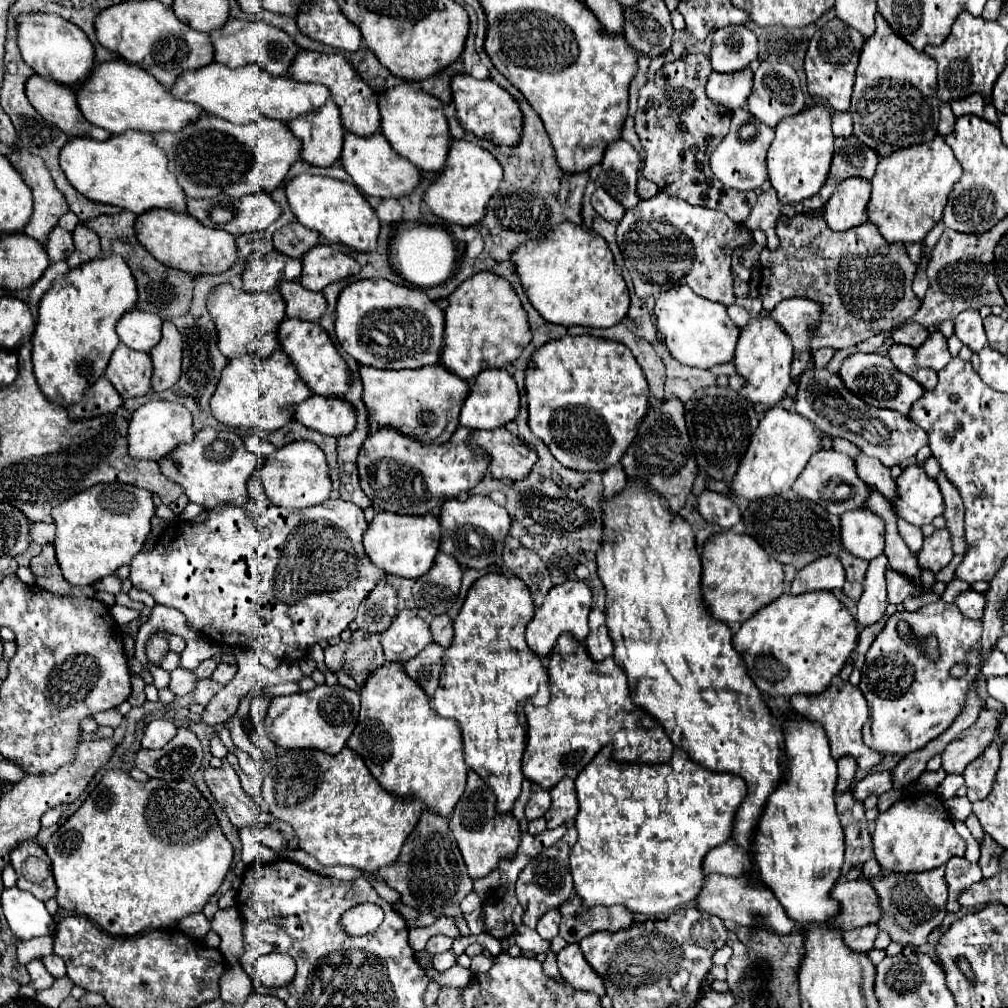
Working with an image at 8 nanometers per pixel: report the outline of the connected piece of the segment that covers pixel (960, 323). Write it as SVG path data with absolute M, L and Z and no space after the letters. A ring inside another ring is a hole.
M975 309L961 311L957 315L957 319L955 319L955 335L971 351L979 353L987 345L987 337L985 337L985 329L983 329L983 319L981 319L979 311L975 311Z

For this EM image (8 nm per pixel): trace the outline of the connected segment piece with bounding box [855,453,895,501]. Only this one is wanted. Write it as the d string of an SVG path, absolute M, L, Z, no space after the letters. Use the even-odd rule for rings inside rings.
M859 453L855 457L855 467L857 467L857 475L865 483L875 485L875 489L879 489L889 501L891 501L891 497L895 497L895 481L891 479L889 469L879 459Z

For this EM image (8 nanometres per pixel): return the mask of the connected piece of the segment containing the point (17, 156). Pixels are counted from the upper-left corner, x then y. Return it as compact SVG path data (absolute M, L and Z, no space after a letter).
M25 149L9 151L7 157L9 157L11 165L21 173L21 179L23 179L25 185L31 189L31 193L33 193L33 201L35 201L35 205L33 205L33 215L31 215L31 219L29 219L29 225L25 225L23 233L27 233L29 237L37 239L37 241L45 247L45 243L47 243L47 235L49 235L49 233L53 231L53 227L57 225L59 217L65 215L65 213L69 211L69 205L67 205L67 201L65 201L65 197L59 193L59 189L55 187L51 175L47 173L47 167L43 165L43 161L39 161L39 157L27 153Z

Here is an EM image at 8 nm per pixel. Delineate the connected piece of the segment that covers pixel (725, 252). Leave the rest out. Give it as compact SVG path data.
M659 191L625 213L617 225L617 245L637 297L657 297L675 285L689 285L699 297L729 307L735 303L731 255L743 245L753 245L753 235L743 223L731 221L725 213L689 205Z

